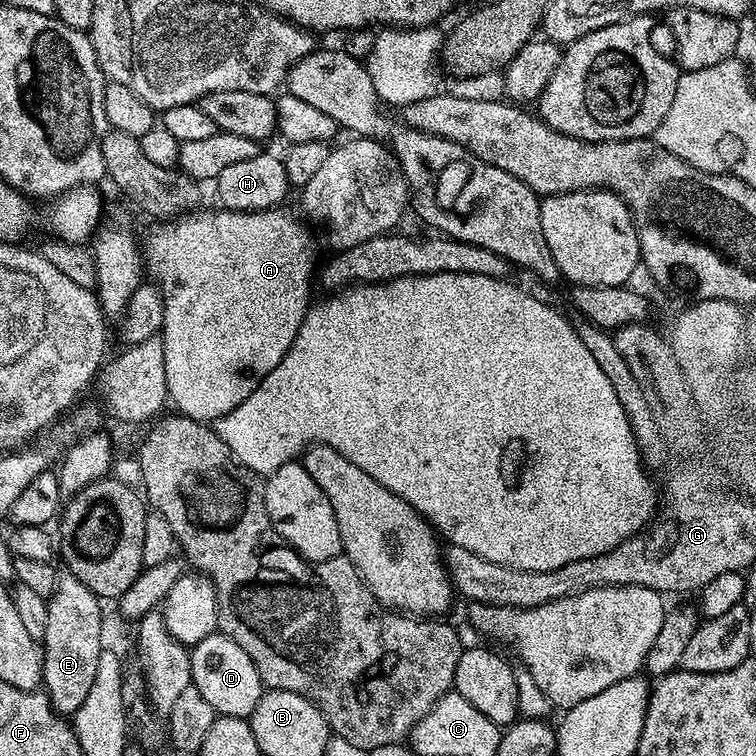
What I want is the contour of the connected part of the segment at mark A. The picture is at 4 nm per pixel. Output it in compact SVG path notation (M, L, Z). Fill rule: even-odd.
M287 207L267 208L261 212L200 212L193 210L185 215L173 219L171 222L156 222L149 230L148 237L142 240L142 264L150 275L151 283L159 288L164 303L164 327L162 339L164 341L164 353L166 354L166 386L170 404L177 413L182 416L189 416L201 422L215 422L221 416L225 416L230 410L234 410L264 380L264 376L290 350L294 338L298 334L298 326L302 326L304 314L310 307L312 296L312 280L314 284L314 273L317 271L316 264L316 240L308 233L309 225L299 215L287 212Z

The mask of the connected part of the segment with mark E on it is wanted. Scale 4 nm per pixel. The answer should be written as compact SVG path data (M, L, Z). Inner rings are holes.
M67 570L57 575L54 594L47 597L46 634L42 641L42 688L48 693L48 700L54 706L54 710L65 718L71 717L82 706L98 671L101 652L101 601L101 597L94 595L90 590L90 586L78 582L78 578L74 578L74 574Z

